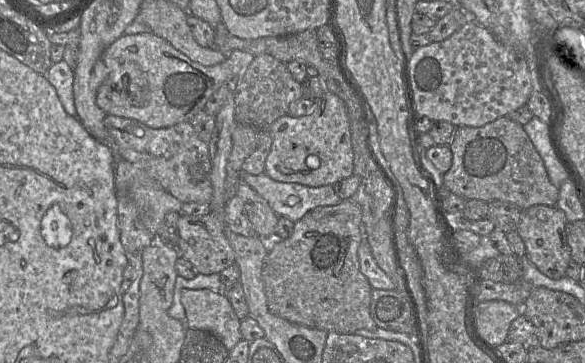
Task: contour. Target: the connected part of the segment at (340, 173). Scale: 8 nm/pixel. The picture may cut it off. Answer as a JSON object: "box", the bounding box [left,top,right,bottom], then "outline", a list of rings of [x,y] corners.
{"box":[265,92,354,187],"outline":[[[325,92],[314,100],[314,111],[303,117],[289,115],[277,119],[268,129],[272,146],[265,162],[265,174],[283,183],[308,187],[333,186],[354,174],[350,120],[344,102]]]}

